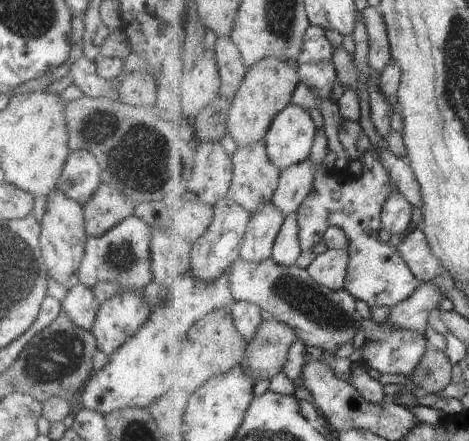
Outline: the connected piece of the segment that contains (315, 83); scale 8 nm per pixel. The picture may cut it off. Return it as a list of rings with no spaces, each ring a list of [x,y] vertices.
[[[309,62],[299,67],[300,76],[305,85],[308,85],[320,98],[332,100],[337,82],[340,81],[335,62]]]

